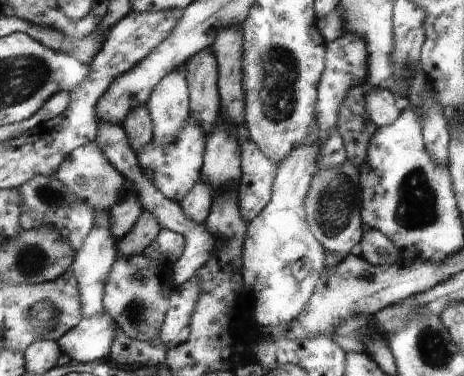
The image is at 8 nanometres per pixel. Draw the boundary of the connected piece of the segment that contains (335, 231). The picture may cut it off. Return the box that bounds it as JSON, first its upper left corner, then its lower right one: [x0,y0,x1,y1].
[306,162,363,261]

